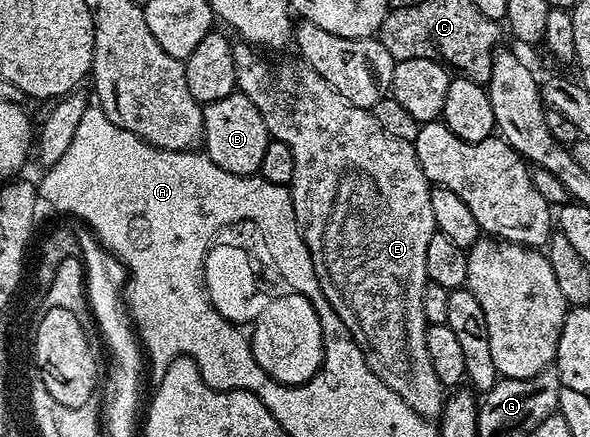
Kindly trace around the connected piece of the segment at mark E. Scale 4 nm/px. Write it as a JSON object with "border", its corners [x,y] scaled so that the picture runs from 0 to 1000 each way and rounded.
{"border":[[[403,98],[395,110],[400,181],[403,183],[402,211],[412,213],[420,227],[427,227],[427,236],[434,236],[434,254],[441,254],[459,316],[466,323],[488,327],[488,346],[495,346],[495,373],[502,373],[502,391],[495,391],[495,410],[488,430],[495,446],[505,515],[512,524],[512,545],[525,570],[529,602],[536,611],[536,638],[542,638],[542,657],[549,666],[556,693],[563,693],[569,721],[576,721],[576,730],[583,730],[583,748],[590,748],[590,757],[614,792],[614,810],[627,847],[651,879],[664,886],[664,895],[671,895],[671,904],[678,904],[678,913],[685,913],[685,922],[692,922],[692,931],[698,931],[698,941],[705,941],[724,959],[749,954],[753,883],[746,876],[746,867],[739,867],[739,849],[732,840],[732,822],[725,812],[725,785],[722,783],[725,746],[719,721],[719,684],[715,682],[725,641],[722,632],[725,554],[732,549],[732,538],[739,529],[739,501],[732,501],[732,455],[729,453],[732,426],[724,414],[719,391],[705,364],[700,330],[685,318],[671,318],[671,309],[658,309],[658,300],[651,300],[651,291],[644,291],[644,281],[637,281],[629,252],[612,249],[590,236],[590,227],[578,222],[556,188],[542,181],[542,172],[536,172],[536,162],[529,162],[529,153],[520,140],[497,135],[498,140],[458,142],[451,133],[456,128],[434,117],[429,103]]]}

